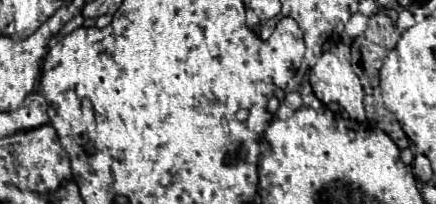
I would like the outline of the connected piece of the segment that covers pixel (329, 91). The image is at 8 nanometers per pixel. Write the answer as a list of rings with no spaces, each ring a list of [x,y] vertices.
[[[337,42],[332,49],[324,52],[324,55],[316,61],[316,65],[310,71],[310,85],[314,95],[322,103],[338,103],[346,112],[346,117],[360,123],[366,123],[364,109],[364,91],[358,75],[354,73],[350,60],[350,48],[343,42]]]

